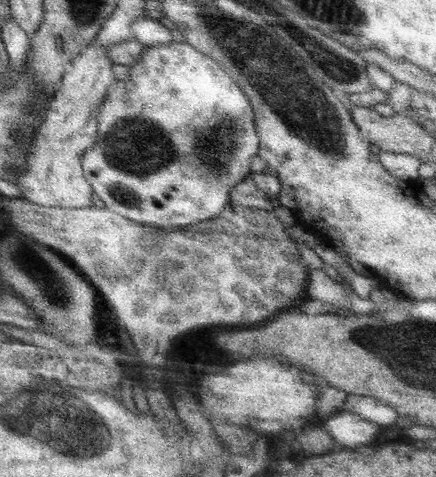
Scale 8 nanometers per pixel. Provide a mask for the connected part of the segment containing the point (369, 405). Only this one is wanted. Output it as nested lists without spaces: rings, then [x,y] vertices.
[[[348,395],[344,408],[361,419],[368,420],[370,424],[378,424],[380,428],[392,426],[396,424],[396,420],[400,420],[398,411],[395,411],[390,404],[384,404],[370,396]]]

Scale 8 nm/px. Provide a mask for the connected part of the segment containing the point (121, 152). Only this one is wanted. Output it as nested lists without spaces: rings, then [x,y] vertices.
[[[170,41],[168,44],[146,47],[142,58],[130,66],[131,75],[124,80],[117,81],[103,100],[97,116],[98,136],[93,148],[89,148],[82,155],[82,169],[84,176],[90,181],[93,192],[104,201],[105,207],[119,215],[125,216],[136,223],[162,227],[169,231],[176,231],[190,227],[194,223],[216,218],[225,210],[231,200],[231,190],[234,185],[242,182],[251,173],[250,162],[259,154],[259,136],[256,128],[256,115],[248,96],[242,92],[240,86],[223,69],[223,66],[212,57],[206,56],[197,48],[186,42]]]

